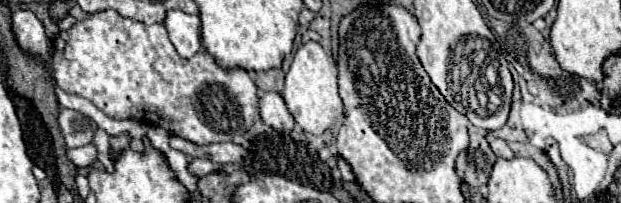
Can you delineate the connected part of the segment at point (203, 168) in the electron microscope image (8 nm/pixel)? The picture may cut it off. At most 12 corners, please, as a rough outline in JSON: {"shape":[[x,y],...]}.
{"shape":[[192,159],[188,171],[204,177],[212,171],[224,171],[224,165],[210,159]]}

